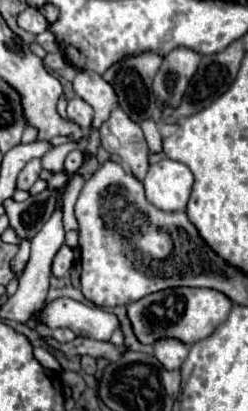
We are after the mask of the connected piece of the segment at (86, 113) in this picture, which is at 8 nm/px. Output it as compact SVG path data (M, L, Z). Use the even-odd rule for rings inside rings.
M79 96L71 98L69 104L67 104L67 116L77 122L83 130L87 130L91 126L91 120L93 120L93 108Z

